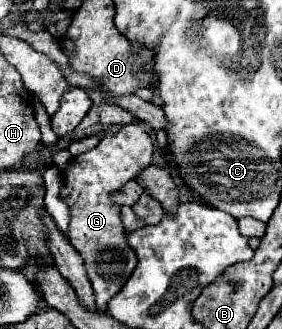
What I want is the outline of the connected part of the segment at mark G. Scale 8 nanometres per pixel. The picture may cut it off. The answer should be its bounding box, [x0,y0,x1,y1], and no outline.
[60,123,152,311]

